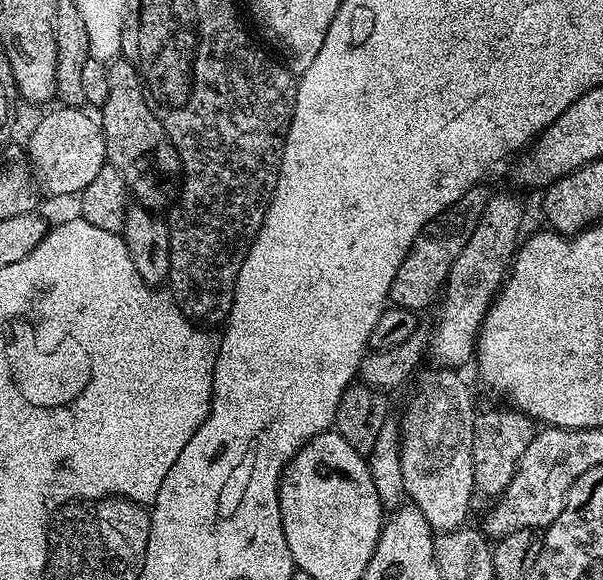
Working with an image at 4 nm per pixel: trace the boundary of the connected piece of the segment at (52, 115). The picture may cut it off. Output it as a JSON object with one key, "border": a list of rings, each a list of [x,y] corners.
{"border":[[[67,104],[59,107],[61,110],[52,110],[32,130],[32,135],[26,143],[27,158],[30,163],[31,174],[35,184],[45,194],[72,194],[79,195],[81,190],[102,172],[106,164],[106,144],[104,143],[104,130],[95,117],[87,114],[84,108],[77,108]]]}

